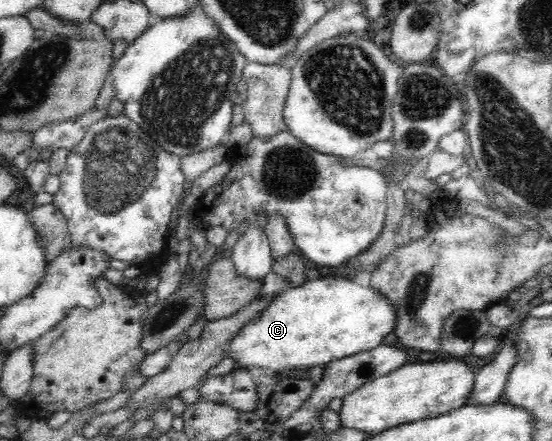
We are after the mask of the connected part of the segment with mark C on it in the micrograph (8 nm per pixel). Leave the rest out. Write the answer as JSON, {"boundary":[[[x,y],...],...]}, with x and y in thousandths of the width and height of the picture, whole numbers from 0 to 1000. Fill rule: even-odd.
{"boundary":[[[580,628],[578,633],[560,635],[542,651],[522,649],[511,662],[493,673],[491,683],[487,683],[487,692],[484,692],[466,719],[451,723],[451,728],[433,746],[433,755],[408,782],[408,791],[404,791],[404,812],[418,812],[424,821],[422,837],[426,839],[451,839],[453,846],[455,839],[466,834],[467,839],[476,839],[476,846],[480,839],[487,839],[493,841],[496,850],[502,850],[502,855],[516,855],[516,850],[524,850],[531,844],[560,841],[565,832],[580,832],[607,814],[621,814],[621,810],[632,810],[650,798],[668,796],[690,782],[694,764],[697,764],[701,755],[708,755],[714,744],[716,701],[708,694],[707,683],[701,680],[697,671],[690,671],[683,658],[672,651],[654,651],[654,646],[647,646],[647,642],[636,642],[636,635],[625,635],[625,630]]]}

